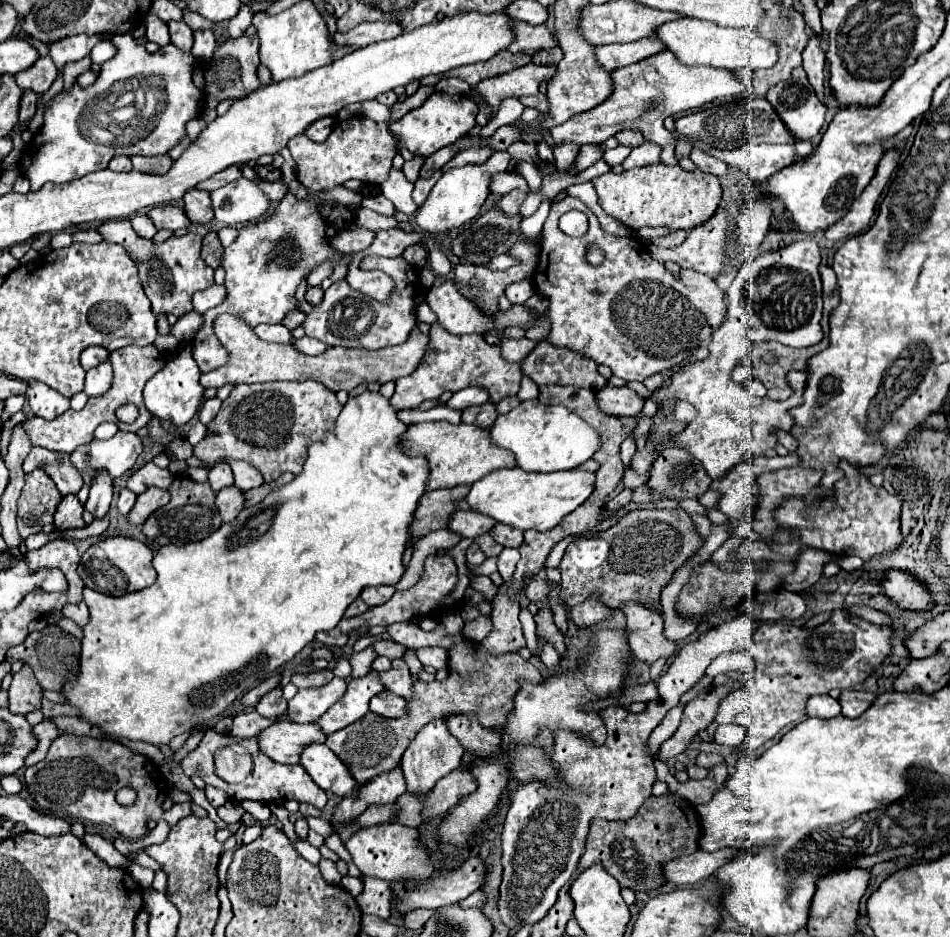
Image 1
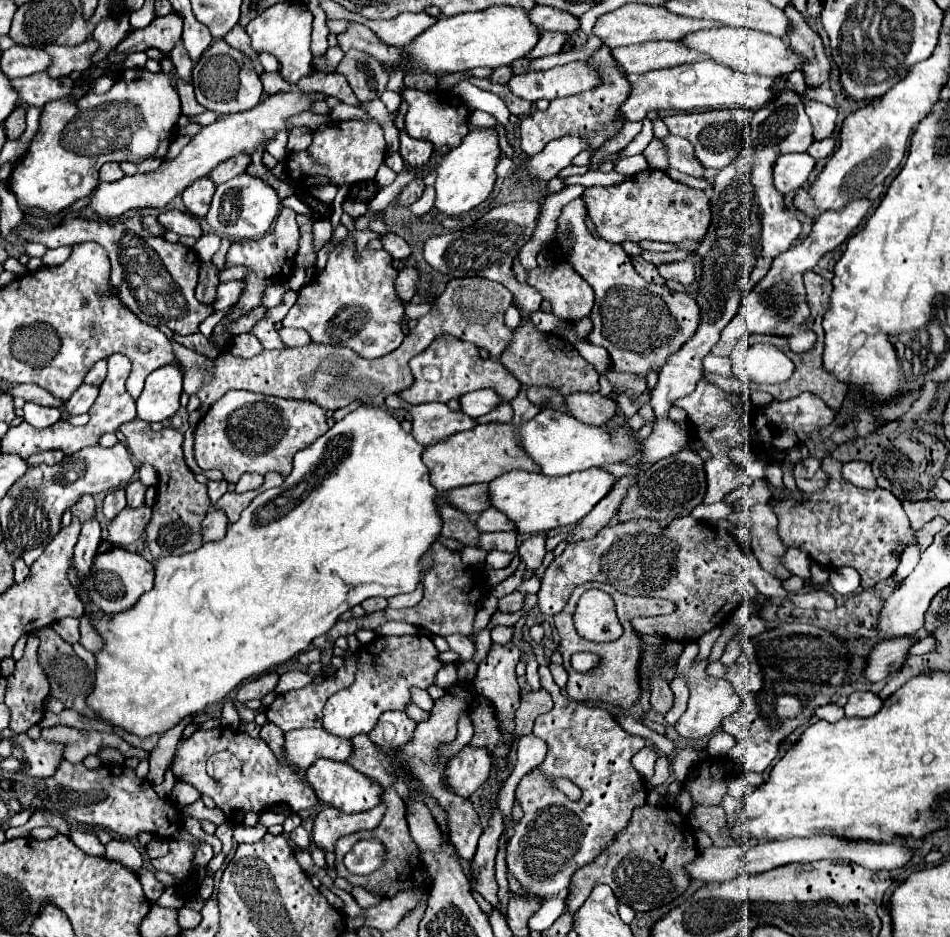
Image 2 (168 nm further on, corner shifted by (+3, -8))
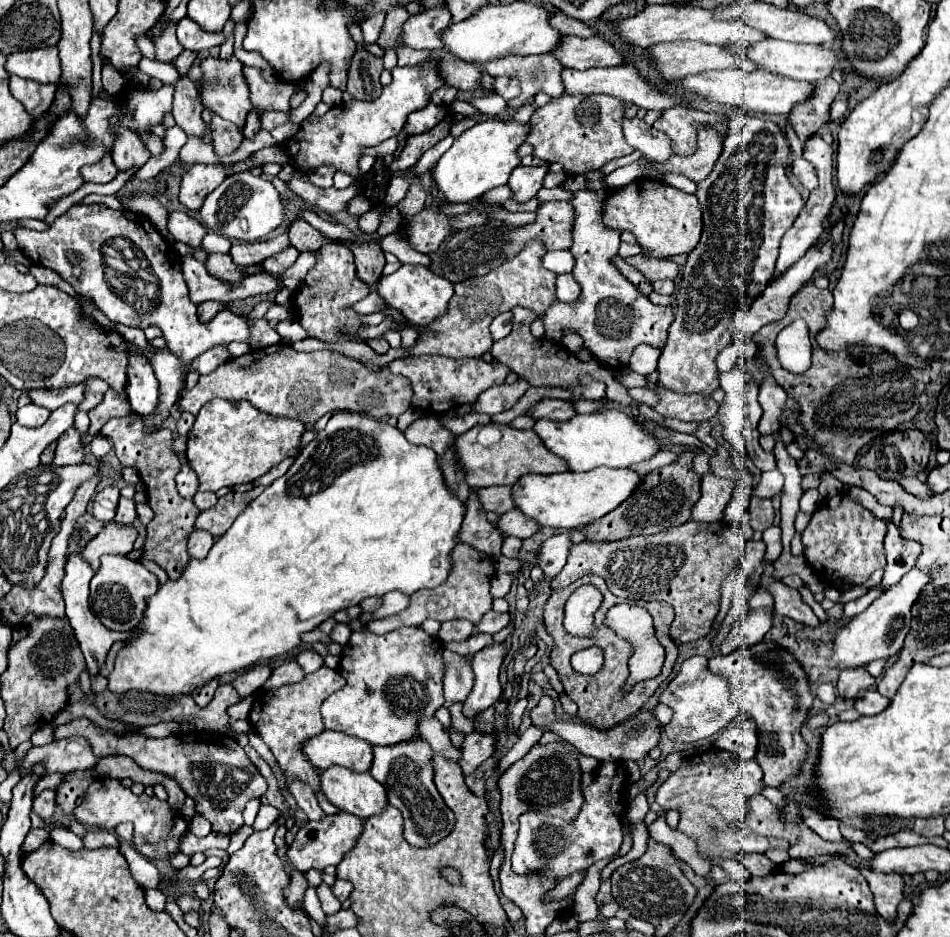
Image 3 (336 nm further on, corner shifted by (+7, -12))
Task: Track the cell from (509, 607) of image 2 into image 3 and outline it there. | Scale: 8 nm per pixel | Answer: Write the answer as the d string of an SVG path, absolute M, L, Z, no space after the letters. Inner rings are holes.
M489 610L483 620L479 622L479 628L475 628L475 632L487 632L487 634L497 634L499 630L503 630L509 624L509 612L495 612Z

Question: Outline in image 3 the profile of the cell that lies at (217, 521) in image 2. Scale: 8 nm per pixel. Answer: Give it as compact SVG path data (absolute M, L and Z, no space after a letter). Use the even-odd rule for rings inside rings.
M193 530L189 534L189 540L187 540L187 550L189 550L189 556L191 558L205 558L213 546L215 538L209 534L209 532L203 532L203 530Z

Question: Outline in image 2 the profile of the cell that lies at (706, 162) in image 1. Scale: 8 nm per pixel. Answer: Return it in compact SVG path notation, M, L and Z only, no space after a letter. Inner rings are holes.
M669 134L669 136L661 138L661 142L665 144L667 162L669 162L671 168L677 168L677 170L681 170L685 174L691 174L695 178L703 178L705 168L697 162L691 142L687 142L685 138L679 138L675 134Z

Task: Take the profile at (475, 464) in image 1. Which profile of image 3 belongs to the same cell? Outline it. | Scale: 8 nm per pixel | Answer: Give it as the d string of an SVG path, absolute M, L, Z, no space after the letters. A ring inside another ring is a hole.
M495 424L501 430L501 440L483 446L477 442L477 434L483 426L475 426L467 430L465 434L457 436L457 442L453 446L453 454L457 458L457 464L461 470L465 470L465 482L471 488L485 488L485 486L497 486L497 484L515 484L523 474L535 472L535 474L553 474L553 472L565 472L567 466L561 458L555 458L547 448L539 442L537 434L533 430L515 430L511 426Z

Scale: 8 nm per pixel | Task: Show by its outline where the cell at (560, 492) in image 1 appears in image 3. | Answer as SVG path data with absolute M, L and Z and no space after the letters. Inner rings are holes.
M595 468L589 472L579 472L579 474L527 474L519 478L511 486L511 496L515 502L515 508L519 508L527 518L539 522L541 528L581 528L587 526L589 522L601 518L603 514L611 512L619 502L623 502L631 490L643 480L643 476L623 468Z

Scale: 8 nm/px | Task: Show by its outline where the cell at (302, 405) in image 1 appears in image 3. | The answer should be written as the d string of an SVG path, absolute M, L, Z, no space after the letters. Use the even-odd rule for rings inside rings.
M215 398L207 402L187 436L187 462L199 476L199 490L217 492L223 486L253 482L285 458L301 452L305 424L295 418L279 418L257 410L251 402Z

